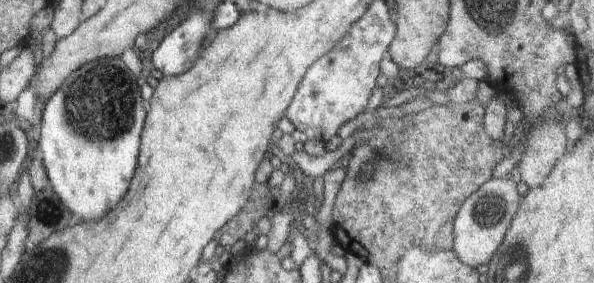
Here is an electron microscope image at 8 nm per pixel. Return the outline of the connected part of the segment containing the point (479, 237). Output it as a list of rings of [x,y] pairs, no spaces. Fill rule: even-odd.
[[[510,177],[494,178],[474,191],[460,206],[453,222],[453,251],[469,267],[488,264],[518,211],[522,197]]]

